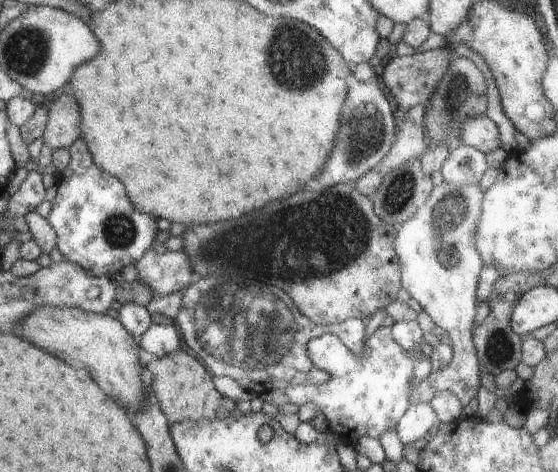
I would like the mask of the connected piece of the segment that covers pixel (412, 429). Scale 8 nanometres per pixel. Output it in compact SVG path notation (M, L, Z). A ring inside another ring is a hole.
M416 402L406 408L393 429L401 442L410 445L421 440L436 421L429 402Z

